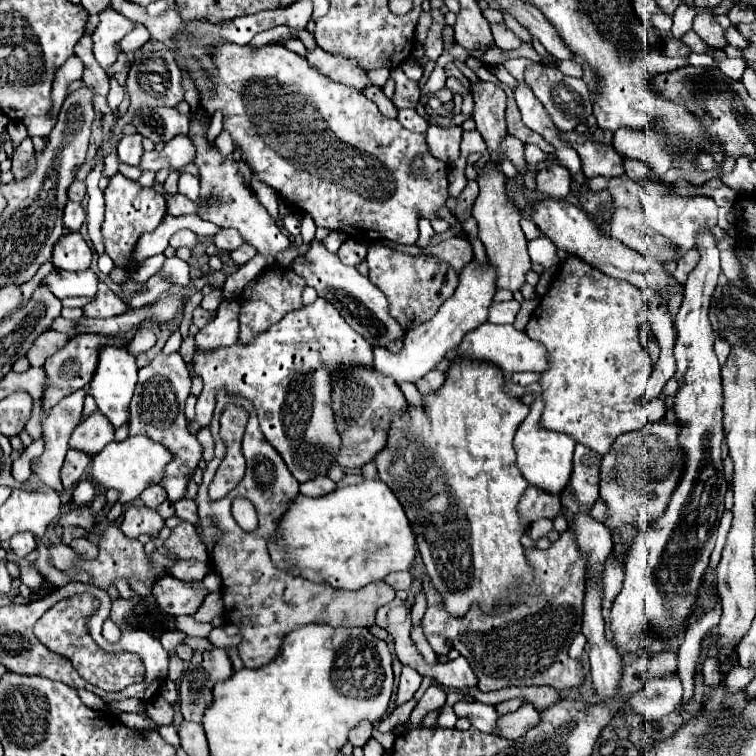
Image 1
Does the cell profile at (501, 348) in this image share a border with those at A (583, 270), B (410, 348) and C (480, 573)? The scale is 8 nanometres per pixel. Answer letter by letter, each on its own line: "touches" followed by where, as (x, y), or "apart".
A: touches (543, 345)
B: touches (462, 339)
C: touches (483, 360)

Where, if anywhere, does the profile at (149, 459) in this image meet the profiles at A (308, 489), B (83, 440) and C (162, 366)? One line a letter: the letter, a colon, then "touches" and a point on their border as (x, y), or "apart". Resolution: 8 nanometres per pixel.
A: apart
B: touches (103, 448)
C: touches (162, 444)

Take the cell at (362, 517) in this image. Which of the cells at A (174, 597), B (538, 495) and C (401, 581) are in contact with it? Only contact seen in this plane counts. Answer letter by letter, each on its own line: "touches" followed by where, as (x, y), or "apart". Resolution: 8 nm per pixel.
A: apart
B: apart
C: touches (395, 571)

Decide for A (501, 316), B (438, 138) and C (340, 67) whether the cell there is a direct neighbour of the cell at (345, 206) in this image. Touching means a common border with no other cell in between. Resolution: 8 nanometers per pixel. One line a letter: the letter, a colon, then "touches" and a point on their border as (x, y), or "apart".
A: apart
B: touches (432, 154)
C: touches (330, 78)

